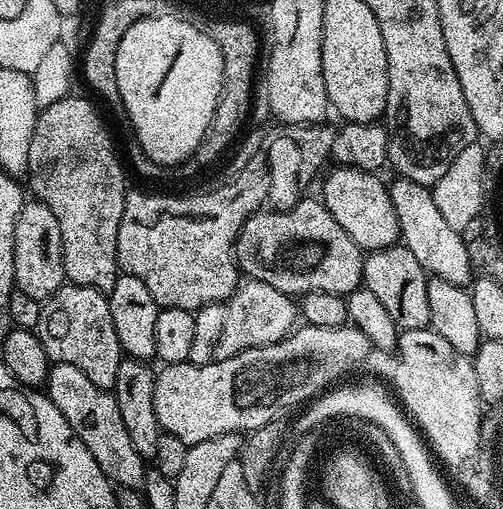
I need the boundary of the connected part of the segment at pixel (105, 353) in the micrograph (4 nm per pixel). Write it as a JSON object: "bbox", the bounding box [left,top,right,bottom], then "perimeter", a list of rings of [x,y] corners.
{"bbox":[36,283,123,389],"perimeter":[[[64,283],[50,300],[41,305],[36,326],[39,342],[47,350],[53,364],[76,366],[83,370],[91,382],[100,388],[112,389],[123,359],[119,334],[115,334],[115,322],[111,322],[108,295],[91,286]]]}

